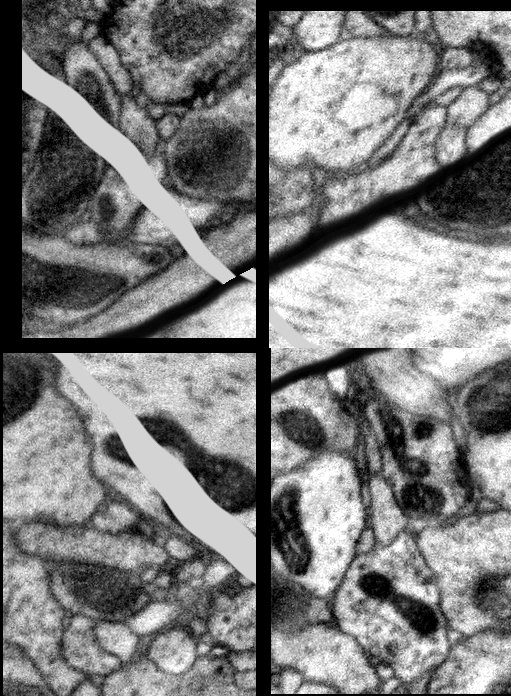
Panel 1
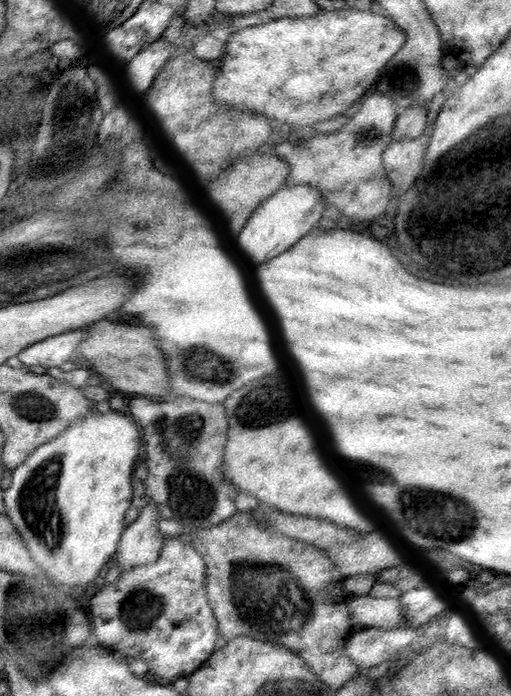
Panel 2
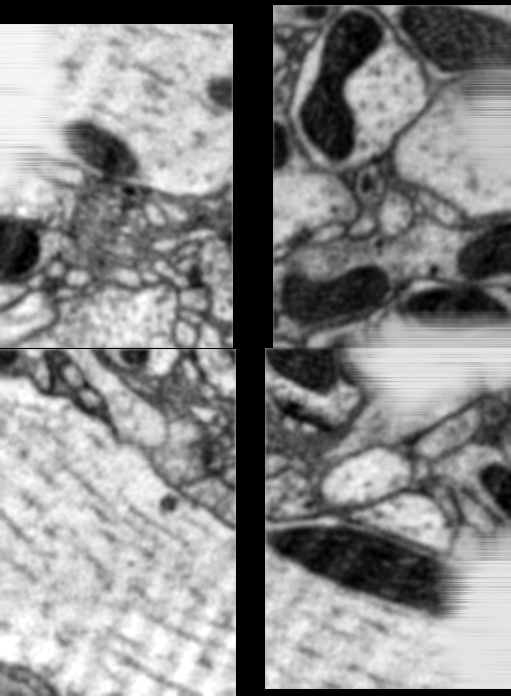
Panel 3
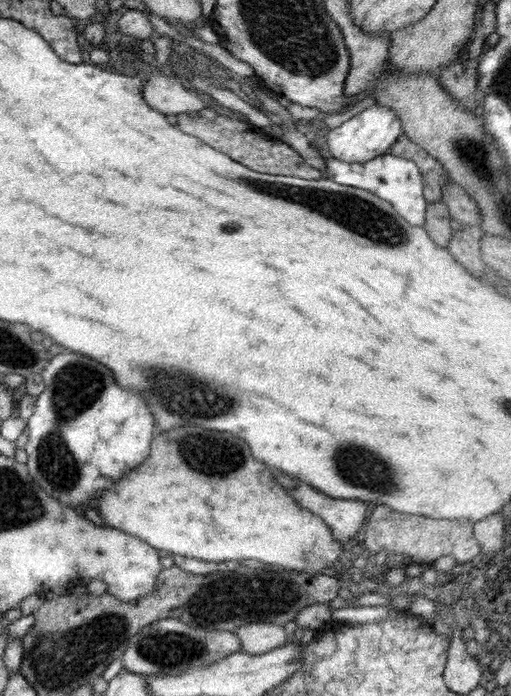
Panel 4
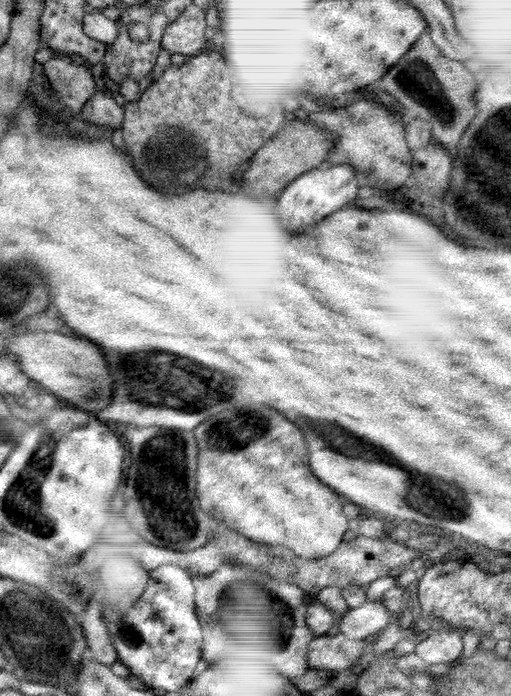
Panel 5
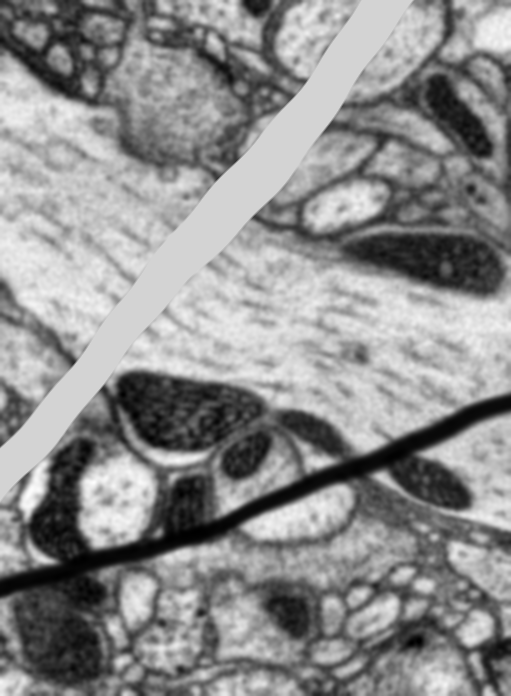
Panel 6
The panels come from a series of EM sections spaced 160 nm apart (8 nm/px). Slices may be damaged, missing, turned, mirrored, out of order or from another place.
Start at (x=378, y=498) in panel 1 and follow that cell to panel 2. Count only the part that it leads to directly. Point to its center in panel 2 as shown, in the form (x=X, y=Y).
(x=139, y=546)

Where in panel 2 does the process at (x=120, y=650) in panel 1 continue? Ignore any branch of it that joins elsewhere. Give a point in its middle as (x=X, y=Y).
(x=386, y=613)

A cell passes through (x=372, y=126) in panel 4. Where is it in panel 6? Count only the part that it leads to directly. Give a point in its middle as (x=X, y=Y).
(x=353, y=202)

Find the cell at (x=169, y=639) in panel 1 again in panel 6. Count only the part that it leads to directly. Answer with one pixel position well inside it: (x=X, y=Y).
(x=475, y=632)

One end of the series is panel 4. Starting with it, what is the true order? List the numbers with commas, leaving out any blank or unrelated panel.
4, 3, 6, 5, 2, 1

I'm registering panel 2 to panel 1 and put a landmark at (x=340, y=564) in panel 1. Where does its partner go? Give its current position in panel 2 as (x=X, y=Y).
(x=93, y=567)

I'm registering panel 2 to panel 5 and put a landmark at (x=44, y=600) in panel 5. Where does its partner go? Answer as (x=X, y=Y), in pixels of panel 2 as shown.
(x=50, y=611)

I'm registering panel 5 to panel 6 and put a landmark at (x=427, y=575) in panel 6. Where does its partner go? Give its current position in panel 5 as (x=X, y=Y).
(x=401, y=593)

